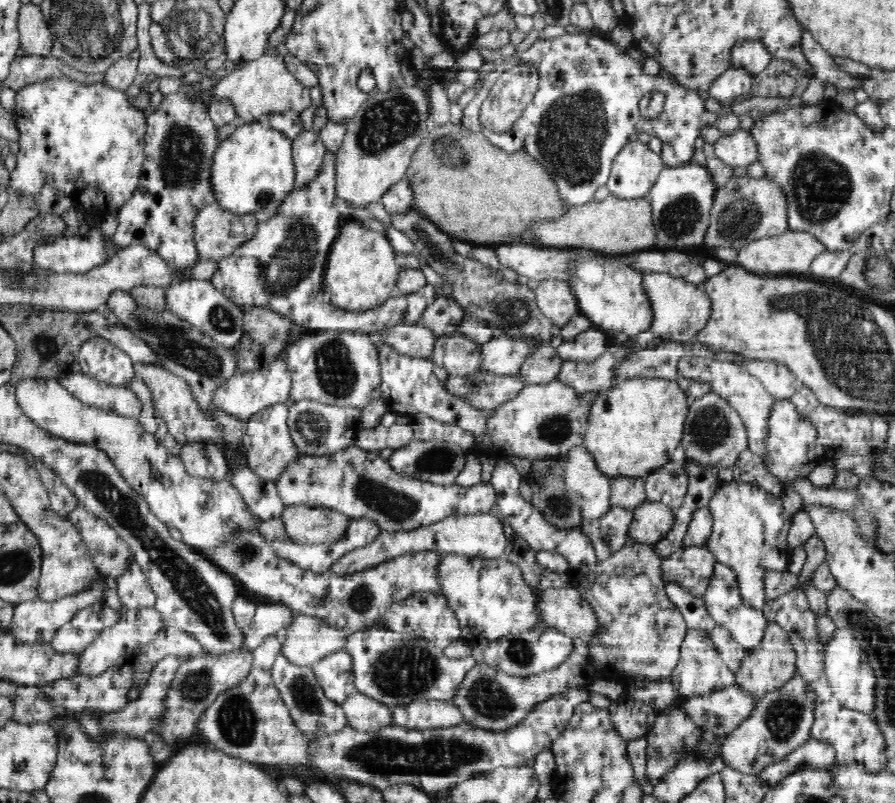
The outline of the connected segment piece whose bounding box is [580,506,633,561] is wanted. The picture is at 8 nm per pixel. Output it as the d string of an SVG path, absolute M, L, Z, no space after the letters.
M612 506L602 519L581 520L580 529L588 535L598 560L602 561L628 544L627 534L632 520L632 510Z

